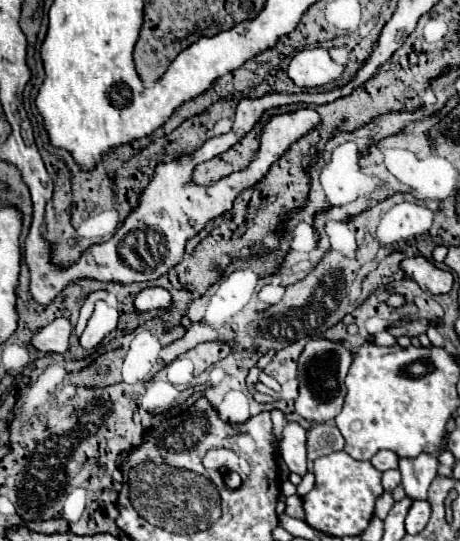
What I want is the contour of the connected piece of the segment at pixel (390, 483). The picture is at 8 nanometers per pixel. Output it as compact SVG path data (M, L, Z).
M389 469L389 471L383 473L383 487L385 487L385 491L391 493L399 483L401 483L401 475L399 475L397 469Z

